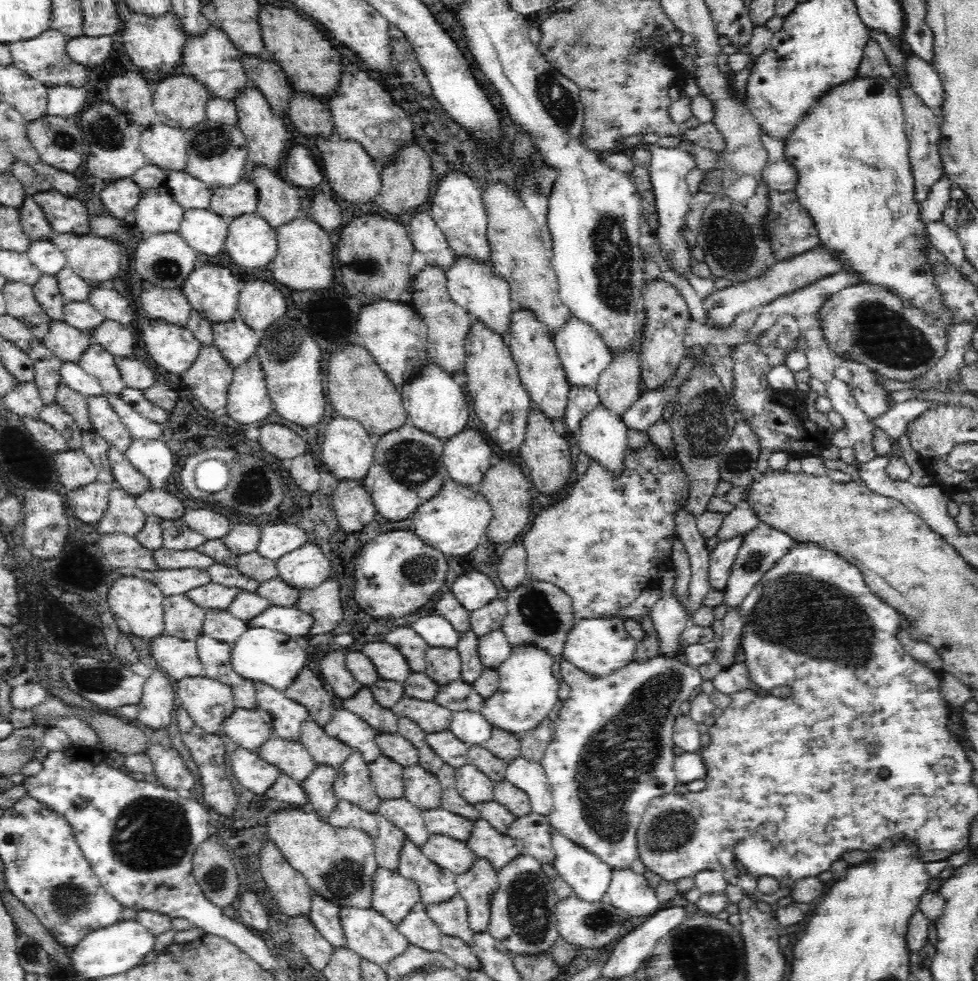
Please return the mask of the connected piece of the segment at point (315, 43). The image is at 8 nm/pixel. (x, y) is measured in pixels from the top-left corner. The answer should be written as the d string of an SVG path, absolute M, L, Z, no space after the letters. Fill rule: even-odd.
M262 6L258 10L258 20L264 38L265 56L272 58L287 74L294 92L315 94L324 102L334 94L340 81L340 52L330 44L326 34L316 28L312 20L300 18L290 8Z

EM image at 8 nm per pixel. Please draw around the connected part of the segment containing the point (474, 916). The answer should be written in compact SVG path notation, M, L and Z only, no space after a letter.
M477 857L466 872L456 875L458 893L466 901L468 920L472 932L486 932L490 924L491 900L493 892L499 887L497 870L483 857Z

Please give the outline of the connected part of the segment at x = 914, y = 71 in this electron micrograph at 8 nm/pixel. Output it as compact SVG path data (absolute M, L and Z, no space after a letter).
M914 54L906 56L906 72L909 85L914 93L926 104L941 114L941 106L944 104L944 88L938 72L931 66L918 59Z

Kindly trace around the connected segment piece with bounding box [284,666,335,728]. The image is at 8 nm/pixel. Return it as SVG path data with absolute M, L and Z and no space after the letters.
M308 666L301 669L288 684L284 695L303 704L309 710L311 720L316 721L322 728L328 724L335 709L331 690Z

